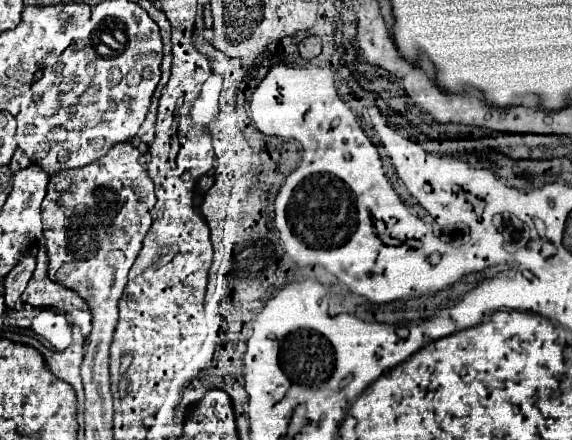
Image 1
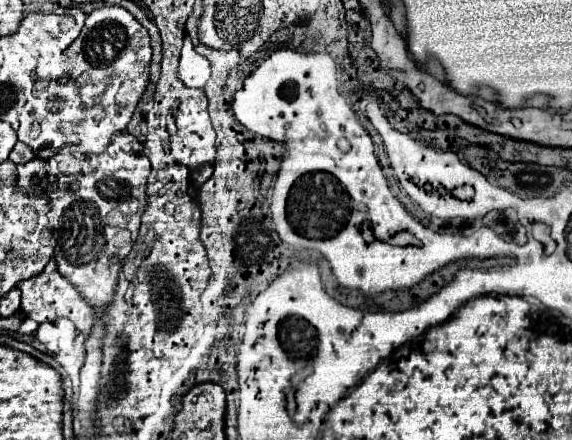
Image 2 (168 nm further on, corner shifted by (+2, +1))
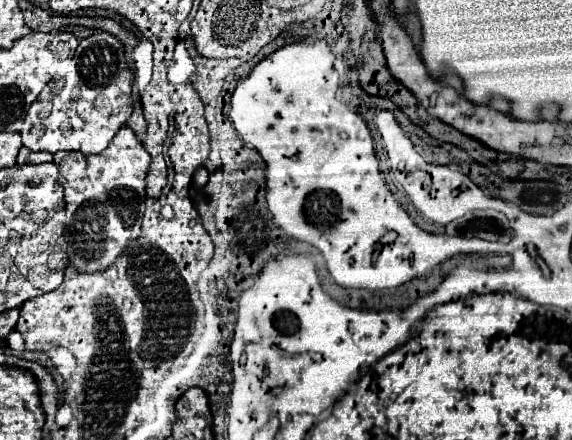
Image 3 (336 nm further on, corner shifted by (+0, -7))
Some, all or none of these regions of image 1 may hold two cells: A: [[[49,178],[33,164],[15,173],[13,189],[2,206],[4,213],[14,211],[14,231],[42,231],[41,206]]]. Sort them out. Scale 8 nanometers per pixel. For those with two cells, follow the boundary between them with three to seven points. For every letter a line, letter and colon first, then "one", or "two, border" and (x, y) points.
A: one

